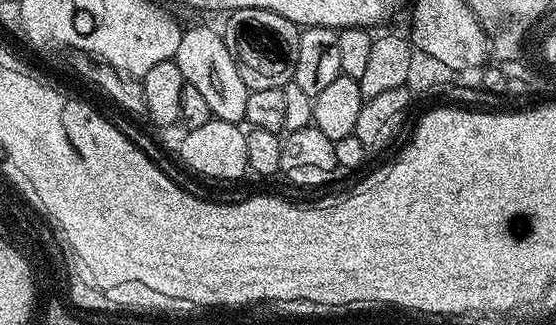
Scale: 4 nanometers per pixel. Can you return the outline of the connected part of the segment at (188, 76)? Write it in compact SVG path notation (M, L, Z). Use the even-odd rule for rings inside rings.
M207 25L184 28L181 43L173 58L186 84L197 87L197 92L209 103L209 111L216 121L242 122L245 118L245 103L249 92L249 81L234 53L227 45L222 32Z

